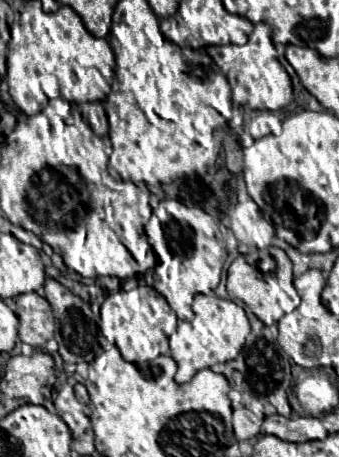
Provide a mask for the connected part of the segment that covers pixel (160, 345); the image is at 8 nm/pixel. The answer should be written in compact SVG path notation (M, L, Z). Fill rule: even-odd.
M143 283L139 286L145 288L135 288L134 291L120 289L110 293L101 305L101 323L107 325L107 321L111 321L113 343L119 347L123 359L131 363L143 363L143 361L151 361L155 357L168 354L168 335L175 331L175 325L177 325L177 317L166 299L159 294L154 296L152 288ZM146 289L149 291L146 292Z

